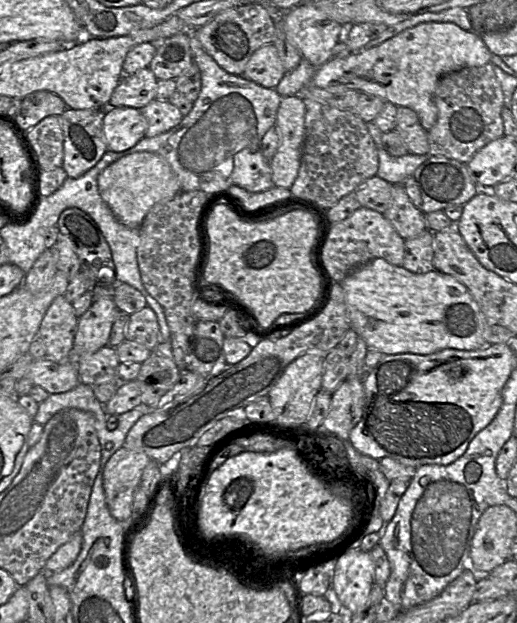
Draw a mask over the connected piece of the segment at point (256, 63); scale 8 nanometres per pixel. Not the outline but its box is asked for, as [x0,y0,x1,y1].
[241,43,285,89]

